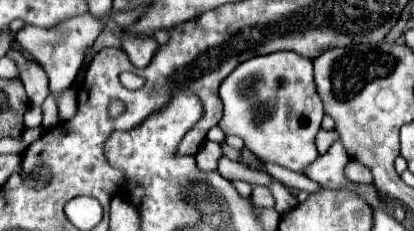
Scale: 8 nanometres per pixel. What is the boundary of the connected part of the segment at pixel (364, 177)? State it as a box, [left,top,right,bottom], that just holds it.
[344,160,373,184]

